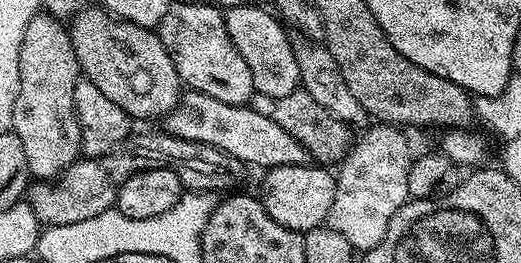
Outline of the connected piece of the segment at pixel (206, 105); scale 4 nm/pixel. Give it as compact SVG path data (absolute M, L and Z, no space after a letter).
M187 90L176 106L167 113L165 129L167 133L178 138L201 144L213 144L213 148L229 152L229 156L241 160L244 164L251 165L252 162L255 166L263 166L262 168L308 165L309 155L306 148L285 132L270 113L262 114L253 107L251 104L225 104L222 100L213 100L213 96L205 96L196 90Z

